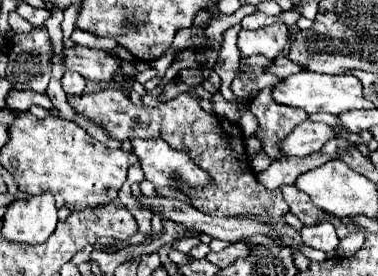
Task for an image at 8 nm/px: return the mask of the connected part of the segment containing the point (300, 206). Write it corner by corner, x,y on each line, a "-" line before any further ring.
295,185
281,187
281,193
283,193
291,213
297,215
303,223
315,225
317,221
325,221
325,211
319,211
319,207
315,207
311,203
311,199
307,199
307,195
303,195
303,191
299,191

